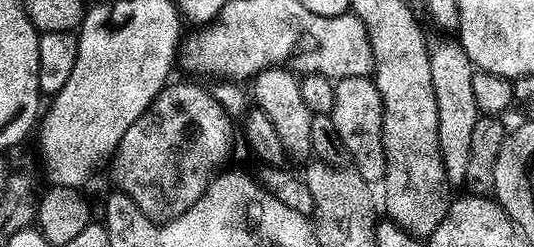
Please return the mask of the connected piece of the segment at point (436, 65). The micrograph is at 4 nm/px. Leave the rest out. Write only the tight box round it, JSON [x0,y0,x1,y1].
[429,37,480,185]

